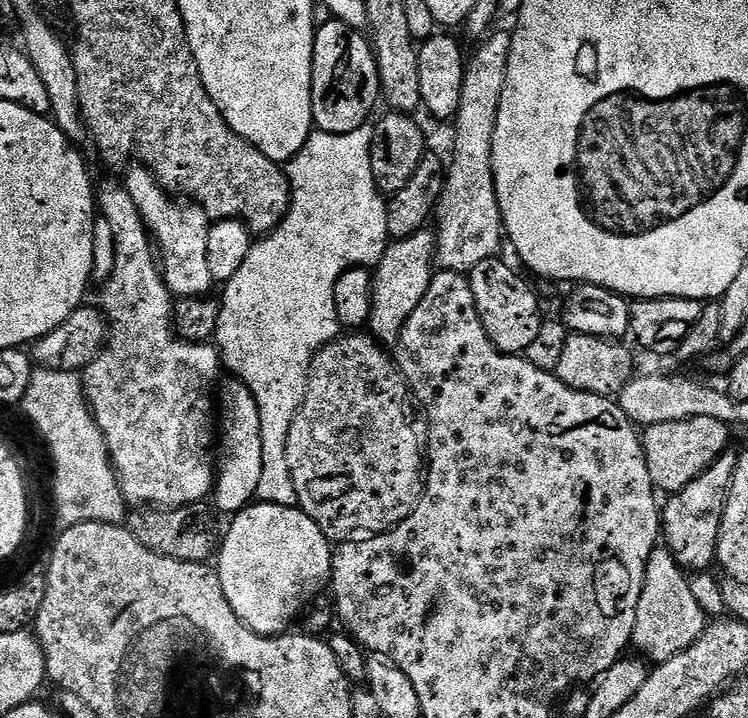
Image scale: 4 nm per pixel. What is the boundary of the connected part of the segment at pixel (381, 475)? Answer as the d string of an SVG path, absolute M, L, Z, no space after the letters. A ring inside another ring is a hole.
M341 335L317 352L308 371L308 389L304 395L304 401L290 426L290 434L286 442L286 462L290 466L290 478L294 482L296 504L300 510L313 518L314 522L318 522L324 536L330 542L336 544L360 544L361 541L374 542L379 540L382 534L388 534L392 528L396 528L397 525L402 523L417 508L420 504L420 497L424 495L426 460L422 455L421 441L420 444L416 441L416 432L408 425L408 416L404 413L404 396L406 400L409 395L408 385L405 384L403 376L400 375L395 359L389 353L387 356L384 353L387 351L377 344L371 335L363 335ZM344 440L364 440L364 444L352 444L352 448L348 448L348 444L344 444ZM328 464L340 464L340 472L336 472L336 468L332 468L332 472L328 472Z

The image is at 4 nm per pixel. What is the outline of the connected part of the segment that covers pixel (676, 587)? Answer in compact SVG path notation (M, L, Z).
M657 546L650 554L642 594L636 607L631 647L637 648L641 652L637 653L653 665L682 654L682 650L689 648L704 633L704 608L695 590L688 585L687 578L685 569L680 567L667 547Z

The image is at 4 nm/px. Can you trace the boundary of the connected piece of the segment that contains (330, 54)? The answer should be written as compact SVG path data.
M339 22L321 23L316 30L312 55L312 122L319 131L340 135L358 130L369 123L368 115L381 99L380 75L376 65L376 53L372 51L369 37L361 29L348 28Z

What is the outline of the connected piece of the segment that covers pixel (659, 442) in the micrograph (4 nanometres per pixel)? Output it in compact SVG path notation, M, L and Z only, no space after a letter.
M714 418L662 422L658 426L643 429L644 457L653 485L664 494L682 490L690 481L698 478L698 474L707 470L729 447L728 432L730 432L729 425Z

